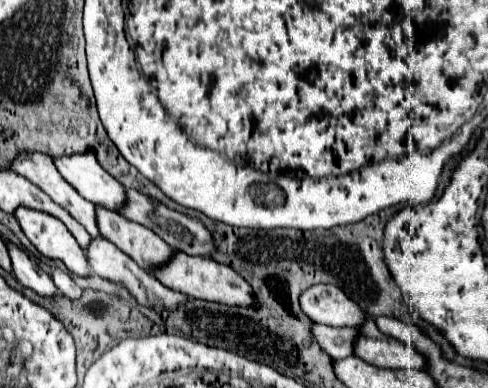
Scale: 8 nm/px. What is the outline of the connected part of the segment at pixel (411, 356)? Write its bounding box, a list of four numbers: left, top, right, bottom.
[355,318,427,370]

